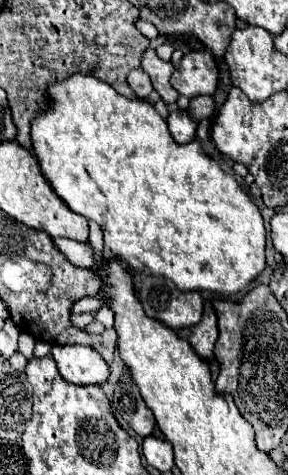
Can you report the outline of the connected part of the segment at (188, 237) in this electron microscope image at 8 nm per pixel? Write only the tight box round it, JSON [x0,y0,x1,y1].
[31,73,265,295]

